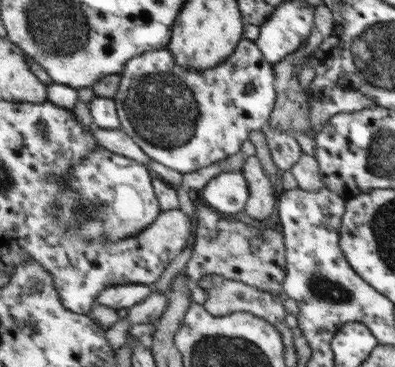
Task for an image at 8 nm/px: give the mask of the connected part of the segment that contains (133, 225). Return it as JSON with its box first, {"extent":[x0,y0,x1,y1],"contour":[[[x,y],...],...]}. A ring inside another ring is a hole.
{"extent":[62,147,162,242],"contour":[[[94,147],[62,183],[62,228],[74,228],[74,232],[80,230],[82,238],[89,241],[97,239],[118,242],[122,238],[140,234],[157,220],[162,211],[150,180],[150,172],[137,160],[113,153],[104,147]]]}

